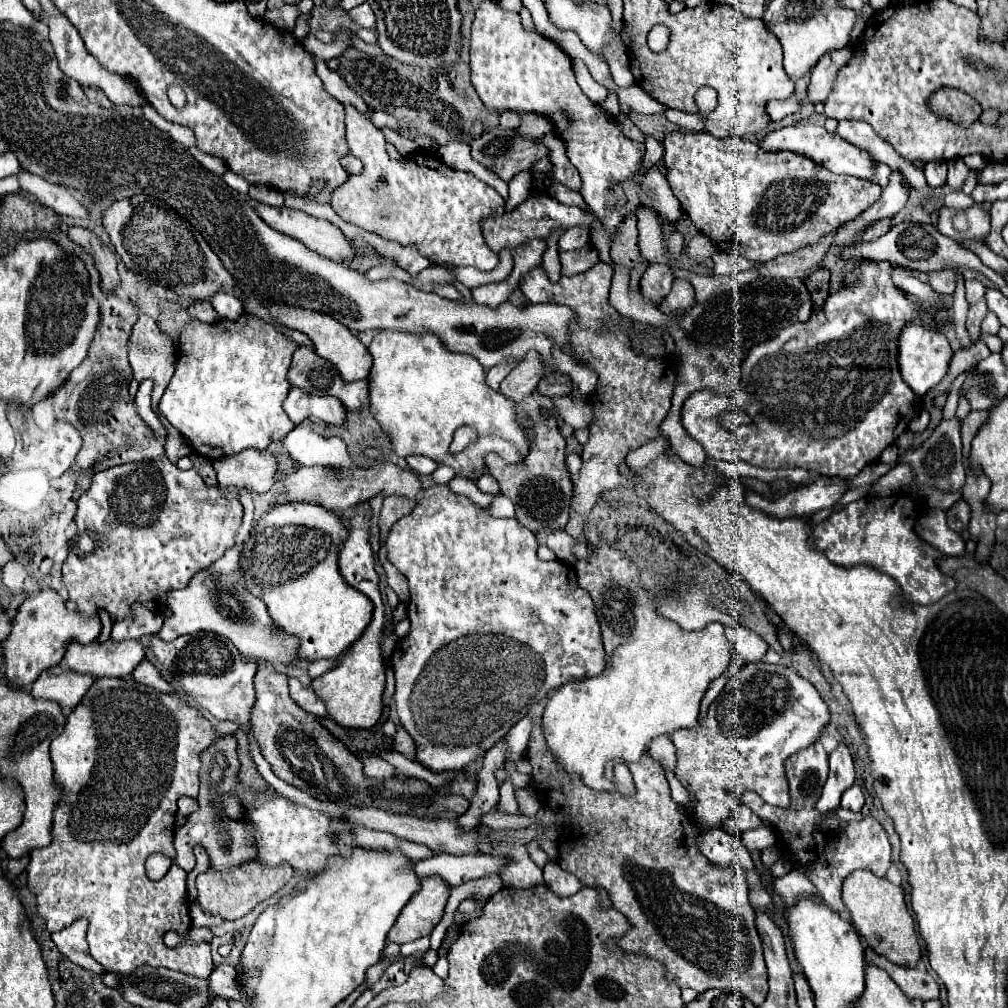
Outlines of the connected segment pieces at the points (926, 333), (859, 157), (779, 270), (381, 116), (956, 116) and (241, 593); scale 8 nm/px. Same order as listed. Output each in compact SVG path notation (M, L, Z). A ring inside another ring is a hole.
M908 324L908 328L904 328L900 334L900 372L918 396L928 394L928 390L936 388L942 382L942 378L948 374L952 354L954 350L950 346L950 340L938 330L924 328L920 324Z
M794 124L794 126L786 126L786 128L780 128L780 130L774 130L766 138L760 140L760 148L772 150L772 152L778 152L778 150L800 152L804 156L812 156L812 160L820 160L820 164L824 164L824 168L830 168L830 172L860 176L864 180L872 180L874 178L874 164L876 164L876 160L872 158L872 154L868 150L864 150L864 148L858 148L858 146L850 144L838 132L828 132L824 126Z
M836 232L824 236L822 240L818 240L816 244L812 244L808 248L800 248L792 254L782 254L766 264L760 264L758 266L760 274L762 276L776 276L776 278L804 278L824 258L824 254L828 252L828 248L832 244L834 234Z
M376 112L374 116L368 116L370 120L372 120L372 124L376 126L376 128L382 128L382 126L388 126L388 128L392 128L392 130L396 130L396 132L402 132L402 128L398 126L398 122L396 122L396 118L394 116L390 116L388 112Z
M948 88L938 90L930 98L930 106L932 106L932 110L948 116L950 120L954 120L962 126L972 124L980 116L978 102L958 90L948 90Z
M242 544L228 548L220 560L196 572L184 590L168 592L168 610L158 636L162 640L174 640L180 634L208 630L232 640L232 644L236 644L236 648L246 656L268 660L270 664L298 662L296 650L300 648L300 640L296 640L296 636L284 636L284 632L280 632L280 628L270 618L266 604L258 596L250 594L250 590L244 586L240 572L242 548Z

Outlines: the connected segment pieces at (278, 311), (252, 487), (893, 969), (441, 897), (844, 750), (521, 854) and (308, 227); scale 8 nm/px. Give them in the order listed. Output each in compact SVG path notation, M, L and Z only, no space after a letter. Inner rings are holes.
M266 304L264 306L268 308L268 312L272 314L272 318L276 318L280 324L284 324L286 328L292 328L292 330L300 330L304 334L308 334L314 344L316 344L316 352L330 360L340 376L348 382L354 382L354 380L366 380L368 378L368 372L370 372L370 366L372 366L372 360L370 360L370 352L368 348L358 340L356 334L352 334L348 328L344 328L340 322L336 322L334 318L330 318L328 314L320 314L320 312L314 312L314 310L306 310L306 308L300 308L300 306L286 306L286 304Z
M244 450L232 456L214 460L220 486L246 486L250 492L264 494L272 488L278 470L278 460L268 450Z
M872 948L866 950L866 956L870 958L870 962L874 966L884 968L906 996L920 998L920 1000L934 1000L940 996L940 988L938 988L938 984L930 972L918 970L918 968L896 966L890 960L886 960L884 956L878 956Z
M440 876L422 878L422 890L400 912L388 940L406 944L422 936L430 936L434 926L444 916L444 906L450 896L450 886Z
M838 744L830 752L830 774L822 790L822 798L818 800L818 810L828 812L840 806L840 796L846 788L854 784L854 762L846 744Z
M496 846L496 848L482 848L484 854L494 856L508 856L512 858L510 864L504 866L504 872L500 872L500 878L504 886L516 886L516 888L530 888L536 884L542 884L542 870L530 860L524 846Z
M252 202L252 204L256 208L256 212L260 212L260 216L266 220L266 224L276 228L278 232L294 236L296 240L300 240L302 244L306 244L308 248L312 248L320 256L328 256L332 260L342 260L342 262L350 262L356 256L356 248L352 246L352 242L342 234L340 228L336 228L328 220L320 220L320 218L314 218L314 216L302 212L302 210L292 210L292 208L286 208L286 206L274 208L274 206L258 204L258 202Z

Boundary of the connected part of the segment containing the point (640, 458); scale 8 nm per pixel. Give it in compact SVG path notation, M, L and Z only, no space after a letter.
M664 438L652 440L652 442L644 444L642 448L630 452L628 458L626 458L626 462L628 462L630 468L644 468L644 466L646 466L648 462L652 462L660 452L664 452L664 448L666 448L666 440L664 440Z

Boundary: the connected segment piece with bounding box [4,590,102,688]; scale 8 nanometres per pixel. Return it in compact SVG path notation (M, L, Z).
M42 590L38 596L30 596L18 610L12 632L4 640L4 664L6 678L14 688L28 688L46 668L62 662L66 648L72 642L90 644L100 634L100 618L84 616L78 610L68 610L66 602L56 590Z

